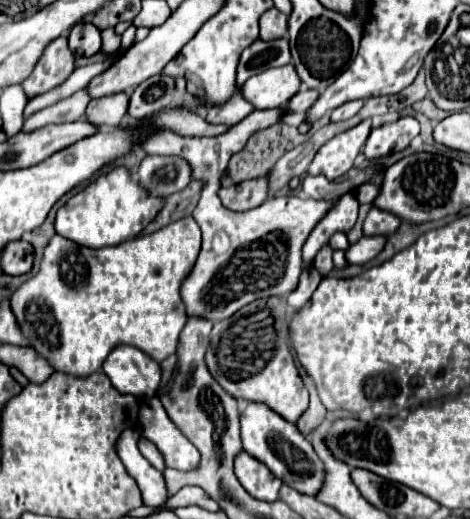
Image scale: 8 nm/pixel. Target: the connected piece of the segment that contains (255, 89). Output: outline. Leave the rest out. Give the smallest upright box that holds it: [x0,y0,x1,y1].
[240,64,300,110]

